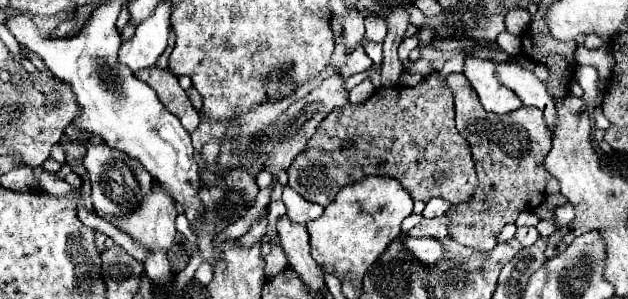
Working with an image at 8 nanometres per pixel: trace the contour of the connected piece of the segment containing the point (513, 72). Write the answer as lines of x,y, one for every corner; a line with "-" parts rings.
496,62
496,76
500,84
510,88
518,98
522,100
524,106
536,106
544,112
546,124
554,128
556,116
554,116
554,96
548,94
544,82
540,82
532,70
522,68
518,62

